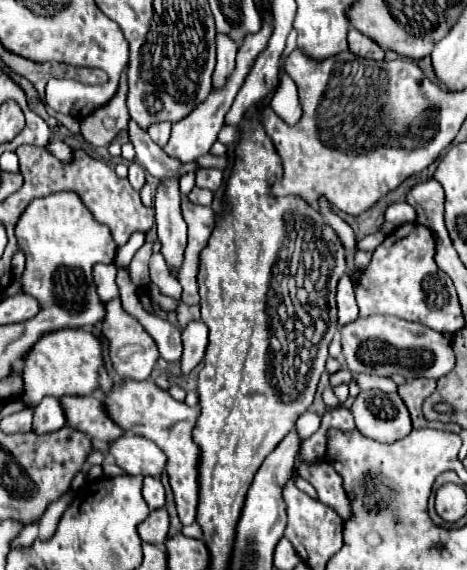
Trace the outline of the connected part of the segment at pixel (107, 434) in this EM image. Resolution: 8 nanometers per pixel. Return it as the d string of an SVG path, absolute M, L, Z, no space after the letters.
M65 396L61 398L65 418L71 426L87 434L89 438L101 440L105 444L115 442L117 438L125 436L125 430L119 428L109 414L105 412L105 406L93 398L93 396Z

